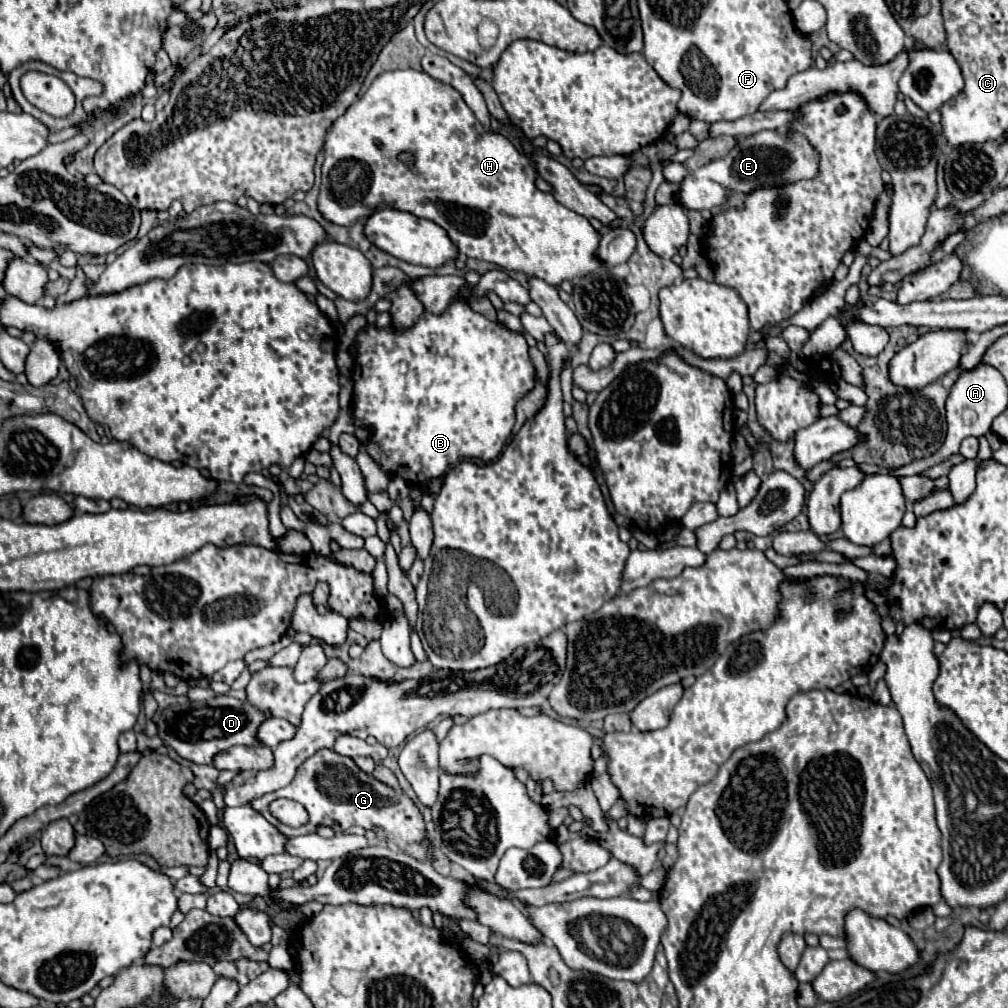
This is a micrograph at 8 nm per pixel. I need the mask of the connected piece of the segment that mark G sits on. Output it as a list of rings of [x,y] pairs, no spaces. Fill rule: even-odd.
[[[331,749],[317,751],[313,757],[309,757],[299,767],[295,779],[287,787],[283,787],[279,791],[273,791],[267,797],[251,801],[251,807],[257,809],[261,815],[265,815],[267,821],[273,823],[287,837],[315,833],[319,825],[327,825],[335,831],[337,831],[337,827],[341,831],[347,831],[351,825],[361,825],[365,829],[373,829],[381,841],[391,843],[391,845],[393,843],[399,845],[403,851],[407,851],[409,855],[413,855],[419,861],[425,859],[425,853],[427,853],[427,847],[429,847],[429,837],[427,837],[427,831],[425,831],[423,817],[421,817],[419,809],[413,805],[413,801],[409,797],[405,797],[401,791],[395,791],[395,789],[375,781],[371,775],[363,773],[349,757],[337,755]],[[321,777],[323,777],[323,789],[321,789],[321,783],[319,783]],[[281,797],[299,801],[309,813],[309,823],[295,829],[295,827],[283,825],[277,817],[273,817],[267,805],[269,805],[269,801],[275,801],[275,799],[281,799]]]

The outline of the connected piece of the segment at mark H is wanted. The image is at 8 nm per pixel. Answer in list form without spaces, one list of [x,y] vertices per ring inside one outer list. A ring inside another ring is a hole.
[[[395,69],[379,75],[365,95],[331,123],[323,155],[325,167],[317,203],[323,217],[337,225],[353,225],[371,215],[373,209],[387,205],[443,227],[465,257],[489,261],[507,271],[531,271],[531,275],[549,285],[561,285],[565,279],[601,267],[593,255],[601,237],[591,223],[563,207],[551,193],[539,191],[535,187],[539,175],[535,175],[527,153],[519,151],[505,135],[487,131],[475,119],[475,113],[467,107],[459,91],[425,71]],[[401,153],[411,153],[415,157],[413,165],[403,163],[399,159]]]

